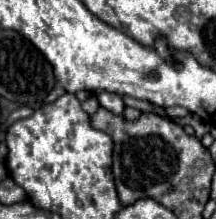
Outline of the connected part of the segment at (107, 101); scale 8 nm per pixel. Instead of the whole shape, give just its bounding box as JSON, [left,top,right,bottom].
[92,91,124,115]

